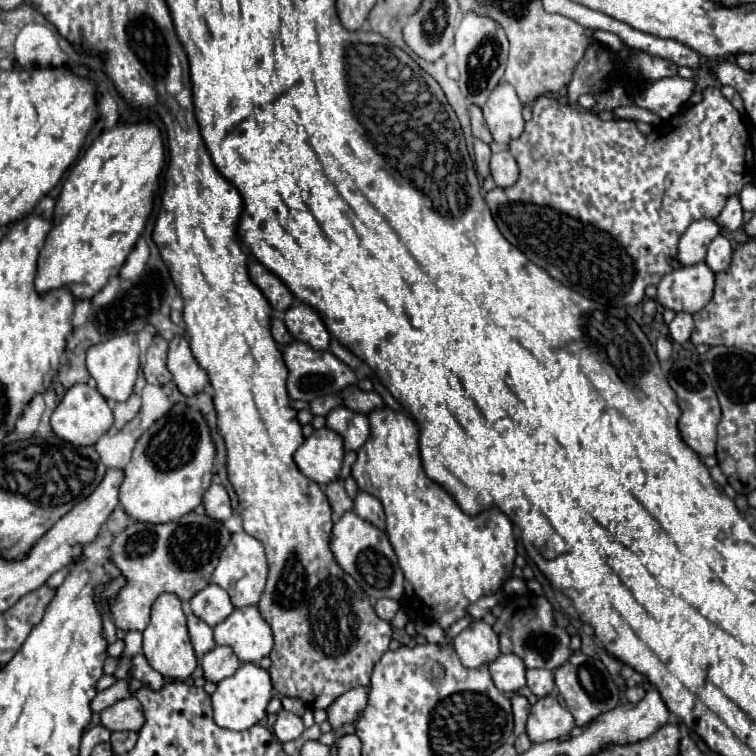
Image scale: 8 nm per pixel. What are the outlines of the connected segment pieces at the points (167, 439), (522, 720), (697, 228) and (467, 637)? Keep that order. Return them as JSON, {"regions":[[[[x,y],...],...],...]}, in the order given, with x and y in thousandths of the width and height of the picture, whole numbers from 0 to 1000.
{"regions":[[[[234,532],[184,577],[173,611],[165,616],[157,664],[165,677],[184,690],[213,693],[237,688],[266,667],[266,659],[282,635],[282,614],[284,587],[279,582],[274,553],[245,532]]],[[[681,921],[676,923],[679,931],[679,947],[681,947],[681,974],[694,968],[694,958],[697,958],[697,947],[700,947],[700,929],[692,921]]],[[[927,288],[922,294],[917,294],[901,320],[898,320],[898,336],[896,336],[896,344],[903,349],[903,352],[917,352],[922,347],[930,347],[933,344],[933,333],[935,333],[935,325],[938,320],[954,307],[954,299],[943,291],[943,288]]],[[[639,820],[626,823],[610,839],[604,839],[599,844],[599,857],[602,857],[604,868],[610,870],[612,881],[618,881],[618,884],[631,884],[631,881],[647,878],[663,865],[657,839]]]]}

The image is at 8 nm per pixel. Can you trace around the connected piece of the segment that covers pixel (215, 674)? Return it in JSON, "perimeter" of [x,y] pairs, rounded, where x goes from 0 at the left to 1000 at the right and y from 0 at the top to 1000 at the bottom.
{"perimeter":[[[284,854],[282,860],[276,860],[276,865],[269,865],[266,881],[271,886],[271,899],[279,899],[287,905],[295,897],[311,892],[319,876],[308,865],[308,860],[303,860],[303,854]]]}

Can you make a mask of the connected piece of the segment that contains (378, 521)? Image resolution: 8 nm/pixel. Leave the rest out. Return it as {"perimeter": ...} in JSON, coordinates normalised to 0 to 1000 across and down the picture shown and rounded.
{"perimeter":[[[475,648],[472,656],[470,656],[470,677],[472,677],[478,685],[483,685],[483,688],[488,688],[491,693],[496,693],[499,698],[509,701],[507,669],[504,669],[504,664],[501,664],[496,656]]]}

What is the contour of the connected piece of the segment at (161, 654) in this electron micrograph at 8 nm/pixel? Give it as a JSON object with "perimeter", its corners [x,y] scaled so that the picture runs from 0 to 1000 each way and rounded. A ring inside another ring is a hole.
{"perimeter":[[[213,786],[200,804],[200,823],[189,833],[189,865],[194,876],[213,889],[218,897],[247,899],[261,884],[261,868],[250,847],[250,836],[245,828],[245,812],[239,804],[239,794],[231,786]]]}

